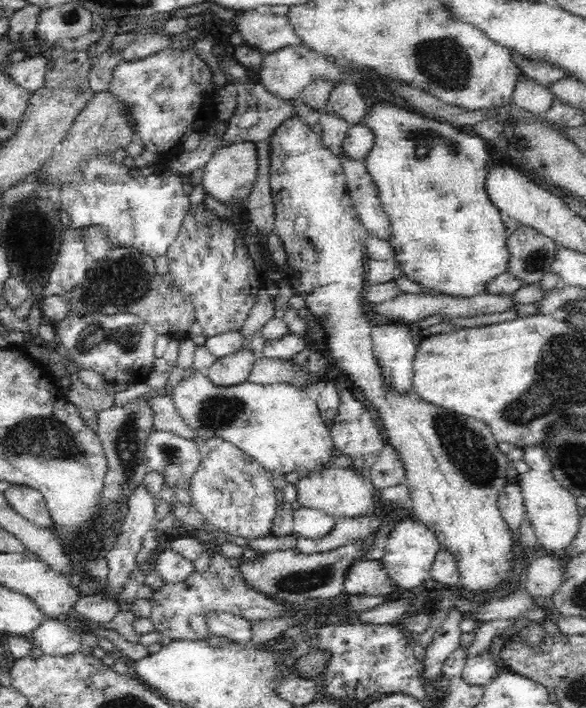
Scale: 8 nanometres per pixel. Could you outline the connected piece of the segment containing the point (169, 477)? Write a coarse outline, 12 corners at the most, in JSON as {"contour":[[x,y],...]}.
{"contour":[[159,430],[147,438],[148,470],[187,488],[200,459],[192,440]]}

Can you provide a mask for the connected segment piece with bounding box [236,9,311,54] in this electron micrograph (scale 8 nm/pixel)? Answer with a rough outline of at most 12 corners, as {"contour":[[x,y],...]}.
{"contour":[[238,12],[244,44],[266,54],[311,50],[286,15]]}

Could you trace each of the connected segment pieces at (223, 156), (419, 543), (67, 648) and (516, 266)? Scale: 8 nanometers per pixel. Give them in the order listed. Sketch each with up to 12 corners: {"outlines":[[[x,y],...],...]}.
{"outlines":[[[250,140],[218,148],[205,164],[202,186],[241,211],[258,172]],[[413,517],[383,546],[384,570],[407,593],[430,580],[441,542]],[[46,618],[29,638],[49,656],[68,656],[82,646],[78,634]],[[521,223],[508,234],[508,271],[539,281],[555,240]]]}

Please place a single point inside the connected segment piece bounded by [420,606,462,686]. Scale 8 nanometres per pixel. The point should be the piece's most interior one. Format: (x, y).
(447, 638)

